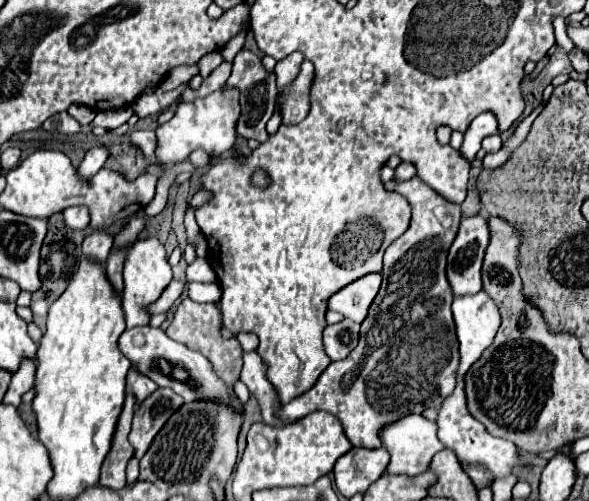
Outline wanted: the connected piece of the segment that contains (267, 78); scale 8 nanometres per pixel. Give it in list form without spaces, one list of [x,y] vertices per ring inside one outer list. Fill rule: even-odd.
[[[242,50],[234,58],[232,74],[230,74],[226,84],[240,88],[240,104],[242,104],[242,114],[240,114],[240,124],[238,124],[240,136],[254,138],[258,142],[266,142],[270,138],[270,134],[266,132],[266,122],[270,120],[270,116],[274,112],[274,102],[276,102],[276,96],[278,96],[276,76],[270,74],[270,72],[264,72],[264,68],[260,64],[260,56],[252,54],[250,50]]]

